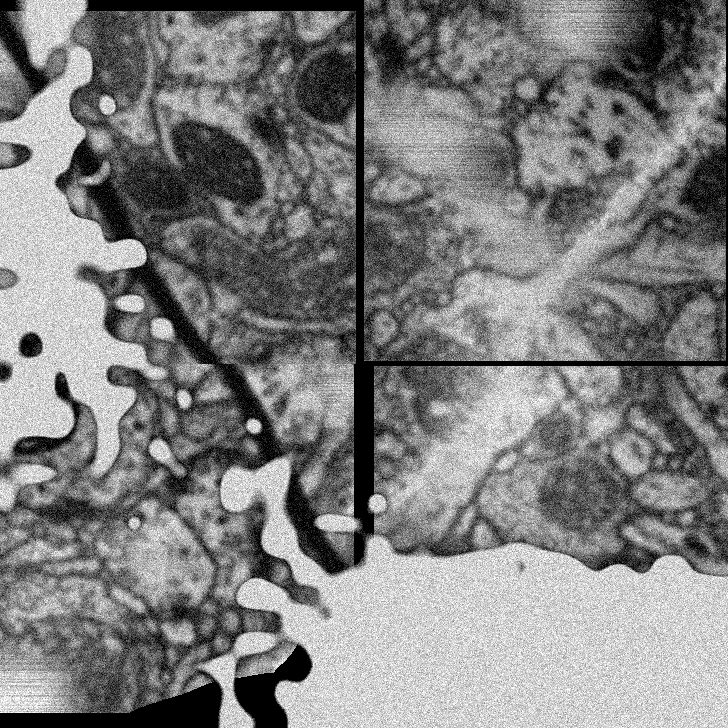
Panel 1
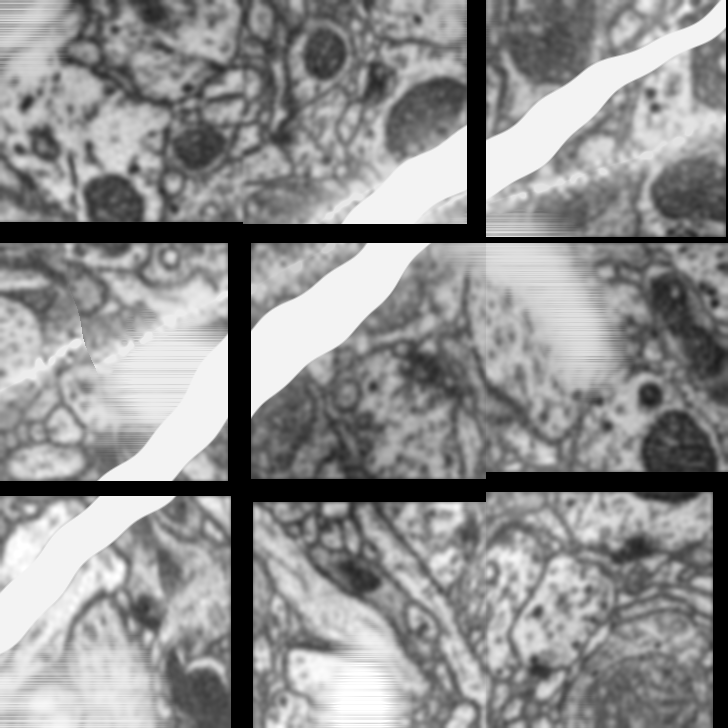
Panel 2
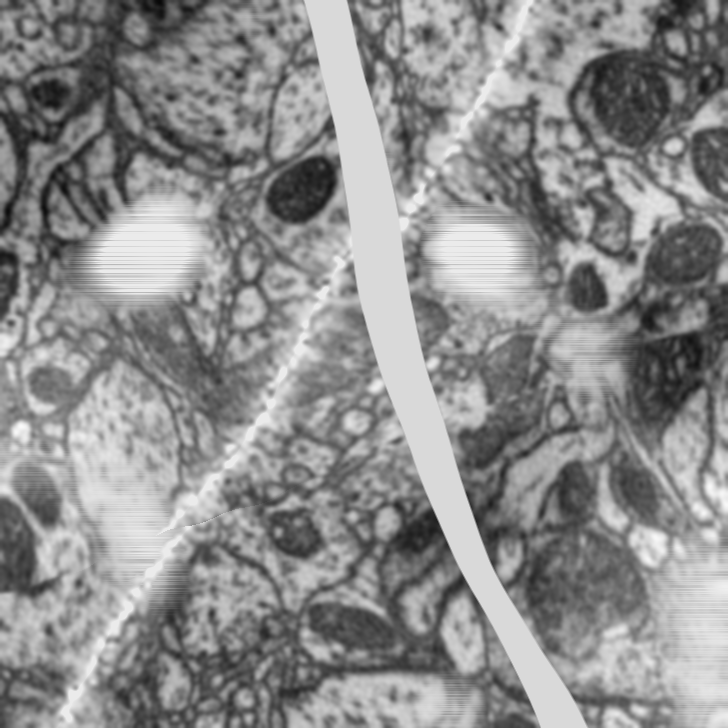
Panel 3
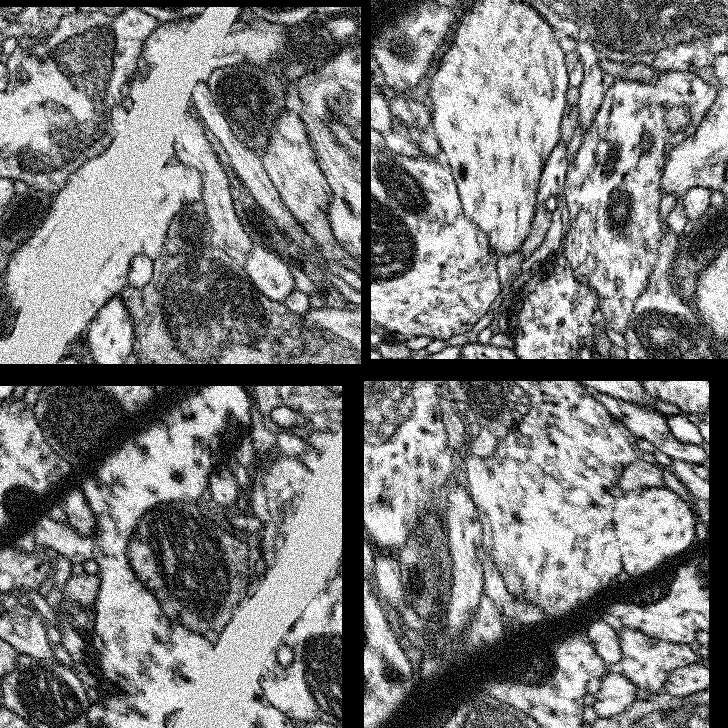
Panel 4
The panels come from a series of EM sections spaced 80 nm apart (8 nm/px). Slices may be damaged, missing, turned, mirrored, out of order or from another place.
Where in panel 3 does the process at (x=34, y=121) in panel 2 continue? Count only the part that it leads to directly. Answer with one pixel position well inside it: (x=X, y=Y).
(x=589, y=3)

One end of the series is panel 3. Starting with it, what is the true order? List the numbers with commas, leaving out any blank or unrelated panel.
3, 4, 1, 2

